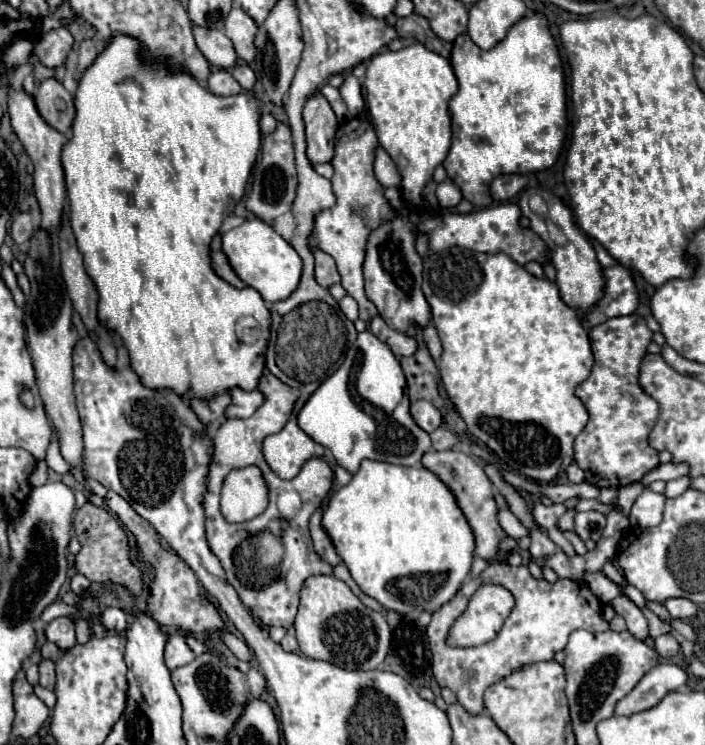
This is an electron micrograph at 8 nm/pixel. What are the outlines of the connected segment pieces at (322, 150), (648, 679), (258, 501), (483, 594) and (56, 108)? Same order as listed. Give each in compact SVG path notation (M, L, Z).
M315 94L303 108L307 132L307 158L313 164L325 164L333 158L333 140L337 132L337 118L323 94Z
M657 664L653 670L649 670L639 684L633 688L631 694L627 694L621 702L617 702L615 714L635 714L649 710L657 706L665 694L679 690L689 680L687 672L677 664Z
M257 466L231 470L223 482L223 516L227 522L247 522L263 514L269 490Z
M481 584L477 588L477 592L471 596L465 612L453 622L449 636L447 636L447 644L469 648L469 646L481 646L485 642L493 640L499 634L501 626L505 624L507 616L511 614L513 606L515 606L515 598L507 588L497 586L497 584Z
M47 78L41 82L37 94L35 94L35 104L39 108L39 114L43 120L53 126L59 132L67 132L73 124L75 118L75 104L73 104L73 94L69 94L61 82L55 78Z

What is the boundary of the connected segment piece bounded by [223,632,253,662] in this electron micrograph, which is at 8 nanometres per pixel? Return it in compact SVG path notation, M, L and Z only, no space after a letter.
M225 632L225 634L223 634L223 642L227 644L227 648L229 648L239 660L249 660L249 662L253 662L247 644L245 644L239 636L235 636L233 632Z

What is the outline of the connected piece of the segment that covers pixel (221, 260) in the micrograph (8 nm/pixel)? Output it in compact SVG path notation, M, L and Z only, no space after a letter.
M213 252L211 254L211 268L213 268L213 272L219 276L219 278L223 278L227 284L231 284L233 288L243 288L245 286L245 282L241 282L241 278L233 272L233 268L229 266L229 262L227 262L227 258L225 258L225 254L223 252Z

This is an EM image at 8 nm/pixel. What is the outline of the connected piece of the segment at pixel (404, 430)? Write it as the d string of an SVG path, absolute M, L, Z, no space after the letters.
M369 330L357 334L343 364L309 396L299 412L299 428L317 444L329 448L337 464L351 474L357 472L363 458L415 466L431 450L429 434L409 414L405 376L399 360Z

